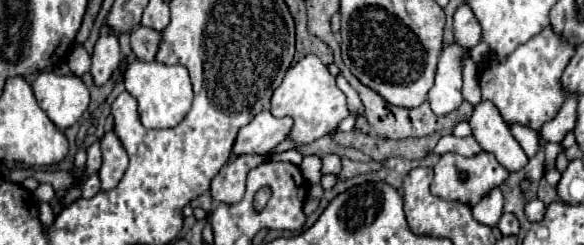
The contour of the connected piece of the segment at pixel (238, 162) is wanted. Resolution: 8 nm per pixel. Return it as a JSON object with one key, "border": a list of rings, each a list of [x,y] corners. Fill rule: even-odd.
{"border":[[[243,154],[237,156],[233,162],[223,166],[219,174],[211,180],[211,196],[215,202],[223,204],[237,204],[243,194],[245,194],[245,178],[249,170],[255,166],[267,162],[269,156],[259,156],[259,154]]]}

